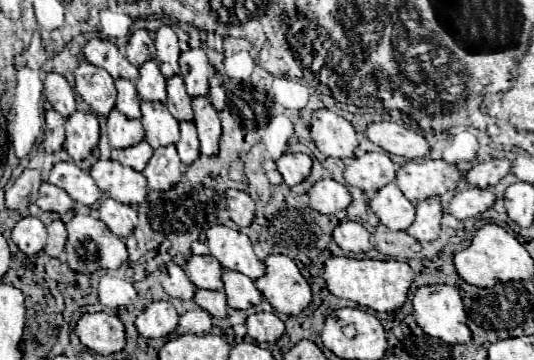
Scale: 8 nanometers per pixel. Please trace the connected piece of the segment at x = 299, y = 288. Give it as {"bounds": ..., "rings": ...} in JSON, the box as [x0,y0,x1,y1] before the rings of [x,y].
{"bounds":[255,255,311,315],"rings":[[[267,255],[261,259],[265,275],[255,281],[261,295],[285,315],[297,315],[311,303],[311,287],[299,273],[293,259],[285,255]]]}

